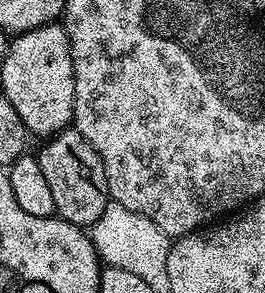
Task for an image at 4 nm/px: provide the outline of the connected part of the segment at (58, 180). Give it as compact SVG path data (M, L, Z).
M71 126L65 132L47 139L42 149L36 152L40 171L52 193L54 211L60 220L66 220L77 228L89 230L104 214L104 206L112 203L108 190L108 174L104 174L104 162L96 150Z

